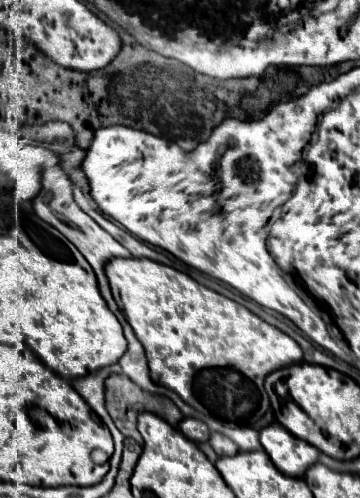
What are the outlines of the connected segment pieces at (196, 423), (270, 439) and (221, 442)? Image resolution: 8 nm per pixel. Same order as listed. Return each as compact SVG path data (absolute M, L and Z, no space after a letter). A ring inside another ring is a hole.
M184 418L182 422L180 422L180 432L188 438L188 440L192 440L192 442L206 442L208 440L208 436L210 436L210 430L208 430L208 426L202 422L202 420L196 420L196 418Z
M278 424L260 430L260 444L274 466L286 476L302 478L304 472L318 460L318 450L312 448L312 444L292 436Z
M214 432L210 436L210 446L214 448L214 452L218 456L234 456L234 454L238 454L238 446L230 438L226 438L224 434L218 434L218 432Z

